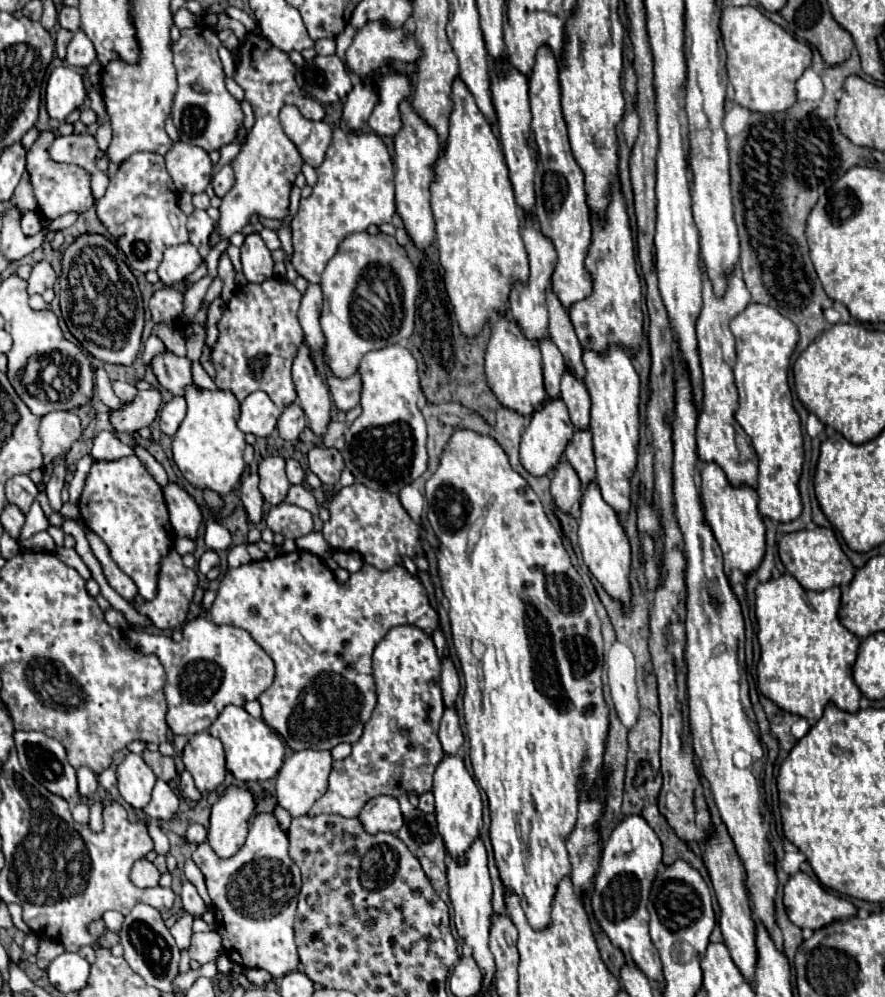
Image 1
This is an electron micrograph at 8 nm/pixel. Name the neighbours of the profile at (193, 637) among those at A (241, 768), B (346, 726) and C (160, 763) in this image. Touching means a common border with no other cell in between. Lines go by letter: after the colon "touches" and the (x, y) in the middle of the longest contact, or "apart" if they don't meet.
A: touches (222, 710)
B: touches (253, 640)
C: apart

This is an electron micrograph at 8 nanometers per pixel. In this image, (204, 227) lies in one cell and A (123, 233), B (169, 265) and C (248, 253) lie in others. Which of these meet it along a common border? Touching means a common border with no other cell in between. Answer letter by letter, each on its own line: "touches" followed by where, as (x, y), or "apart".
A: touches (187, 229)
B: touches (197, 249)
C: apart

